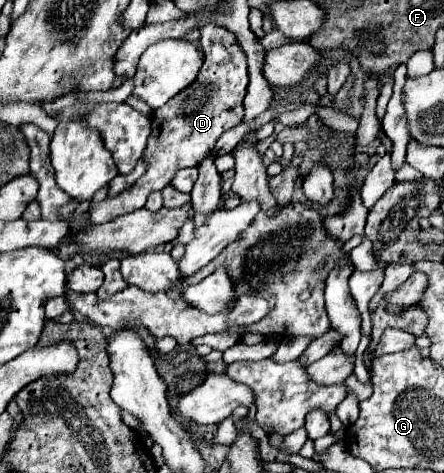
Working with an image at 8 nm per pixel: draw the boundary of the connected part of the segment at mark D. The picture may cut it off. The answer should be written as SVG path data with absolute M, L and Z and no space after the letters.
M215 25L201 29L199 43L205 53L205 63L197 79L191 83L191 87L179 91L179 95L175 95L175 99L167 101L163 107L151 109L151 135L143 151L143 163L147 163L147 171L113 201L101 201L99 205L91 207L91 223L107 223L119 215L141 209L149 193L159 191L171 183L179 169L197 167L203 159L207 159L207 155L213 155L217 139L241 123L243 97L249 83L247 57L243 49L237 45L231 31Z

